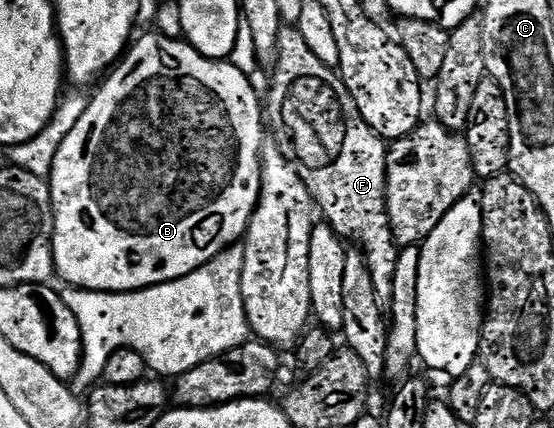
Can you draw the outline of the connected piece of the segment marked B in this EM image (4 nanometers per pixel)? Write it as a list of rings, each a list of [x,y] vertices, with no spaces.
[[[151,30],[148,36],[138,40],[139,37],[128,47],[119,63],[110,69],[106,79],[94,89],[96,92],[90,97],[85,114],[81,115],[80,121],[69,131],[61,143],[61,148],[57,150],[49,177],[51,201],[55,211],[55,271],[58,279],[64,280],[64,285],[73,288],[84,288],[94,292],[138,292],[141,288],[152,288],[155,284],[181,278],[208,264],[230,244],[240,243],[246,237],[251,216],[255,213],[255,207],[259,205],[263,177],[265,108],[261,103],[261,96],[259,100],[258,94],[255,93],[250,78],[237,65],[231,64],[232,62],[205,58],[192,44],[187,43],[186,39],[171,40],[167,36],[160,36],[158,31]]]

